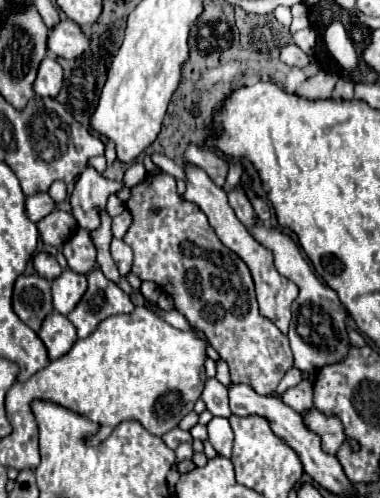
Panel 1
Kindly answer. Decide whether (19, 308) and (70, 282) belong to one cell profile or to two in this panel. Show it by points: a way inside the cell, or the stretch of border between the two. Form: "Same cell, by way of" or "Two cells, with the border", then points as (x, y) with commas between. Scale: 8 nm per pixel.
Two cells, with the border (52, 282), (51, 292), (55, 312)

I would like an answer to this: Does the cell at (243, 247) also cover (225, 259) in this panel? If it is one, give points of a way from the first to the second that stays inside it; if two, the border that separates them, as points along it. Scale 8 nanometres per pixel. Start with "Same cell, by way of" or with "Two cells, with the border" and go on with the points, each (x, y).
Two cells, with the border (201, 210), (202, 213), (206, 214), (208, 223), (210, 223), (216, 235), (220, 238), (220, 241), (228, 249), (234, 251), (250, 269), (259, 303)

